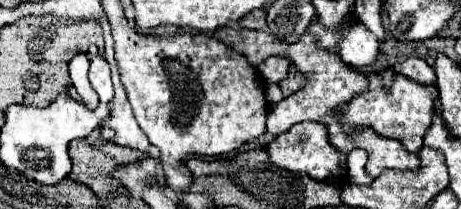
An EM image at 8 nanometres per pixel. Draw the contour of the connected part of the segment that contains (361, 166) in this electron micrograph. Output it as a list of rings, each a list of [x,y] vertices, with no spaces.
[[[357,148],[347,154],[347,174],[353,184],[371,184],[371,178],[365,172],[367,164],[367,152]]]

